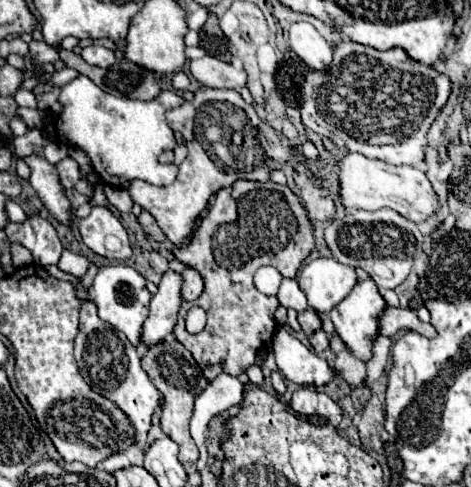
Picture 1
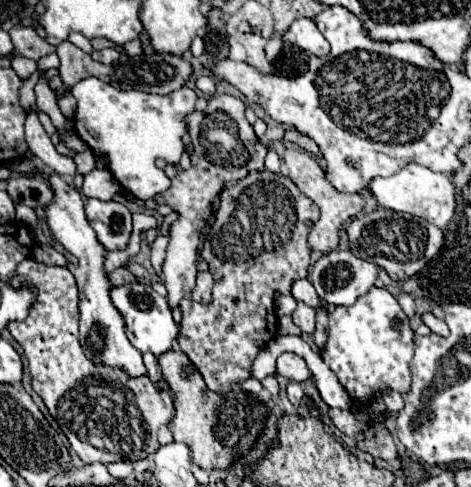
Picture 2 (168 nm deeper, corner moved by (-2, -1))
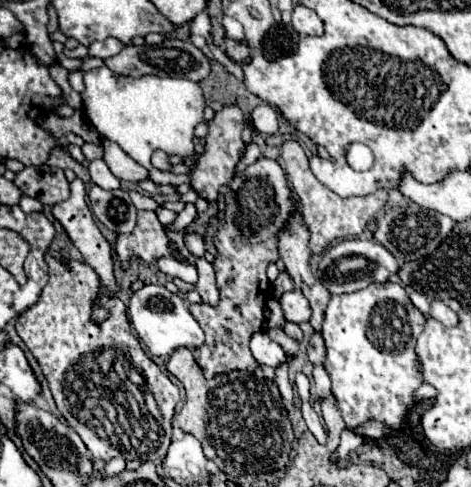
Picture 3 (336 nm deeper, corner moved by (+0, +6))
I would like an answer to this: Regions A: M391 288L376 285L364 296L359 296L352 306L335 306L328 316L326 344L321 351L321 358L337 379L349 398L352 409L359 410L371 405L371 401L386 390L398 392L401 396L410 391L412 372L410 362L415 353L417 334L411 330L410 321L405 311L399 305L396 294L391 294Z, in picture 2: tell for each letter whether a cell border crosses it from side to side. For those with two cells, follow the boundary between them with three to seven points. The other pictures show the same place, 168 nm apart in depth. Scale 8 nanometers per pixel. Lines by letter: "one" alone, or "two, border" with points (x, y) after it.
A: one

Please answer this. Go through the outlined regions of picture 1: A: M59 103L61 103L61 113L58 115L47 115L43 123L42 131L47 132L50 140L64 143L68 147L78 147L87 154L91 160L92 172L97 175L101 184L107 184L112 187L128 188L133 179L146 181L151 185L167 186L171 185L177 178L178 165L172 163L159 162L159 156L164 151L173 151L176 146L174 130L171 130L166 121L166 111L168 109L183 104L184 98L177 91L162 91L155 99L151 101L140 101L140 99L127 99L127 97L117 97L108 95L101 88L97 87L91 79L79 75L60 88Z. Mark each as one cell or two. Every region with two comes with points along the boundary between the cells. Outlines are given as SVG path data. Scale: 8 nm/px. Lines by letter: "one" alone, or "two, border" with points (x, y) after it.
A: one

